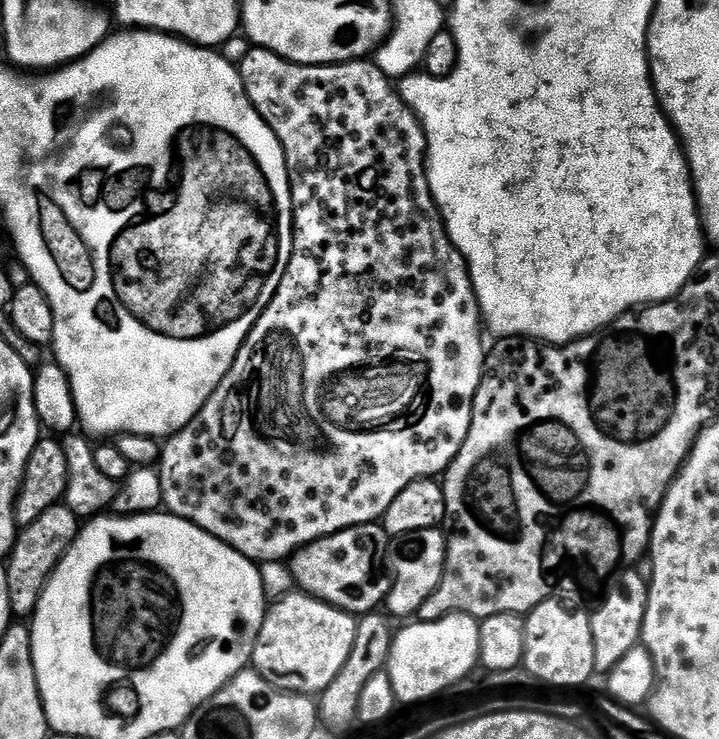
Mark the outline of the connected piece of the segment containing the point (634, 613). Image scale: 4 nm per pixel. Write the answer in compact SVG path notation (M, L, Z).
M628 566L625 572L617 571L608 584L608 593L604 601L591 613L592 633L594 634L594 662L596 672L607 674L622 660L623 655L630 654L640 643L644 634L644 619L648 605L648 586L635 567Z

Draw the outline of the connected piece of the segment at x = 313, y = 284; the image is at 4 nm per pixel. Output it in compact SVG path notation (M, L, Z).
M252 46L249 52L238 65L240 77L244 83L246 94L258 110L258 114L274 130L278 142L284 147L284 157L288 167L288 181L292 187L292 253L290 262L286 266L286 274L282 274L282 282L278 282L278 290L274 298L266 306L266 310L258 318L258 322L250 330L250 334L244 339L244 345L240 347L240 353L236 356L236 361L230 366L226 378L214 390L214 394L202 406L202 410L190 421L180 432L167 437L163 441L160 459L158 461L158 471L161 480L161 494L163 496L163 507L171 515L181 516L184 520L189 520L191 524L197 524L202 530L206 530L214 538L226 542L238 554L242 554L253 562L263 562L265 560L287 561L300 548L305 548L307 544L313 544L316 540L326 538L330 534L338 534L347 528L353 528L359 524L377 523L390 510L390 502L410 486L410 482L415 480L426 480L439 477L448 471L452 465L452 459L458 454L462 442L466 442L466 434L470 430L472 421L472 403L476 397L476 391L480 385L480 376L484 373L484 358L486 355L486 344L480 337L482 333L482 313L480 303L476 301L476 292L472 289L472 279L468 273L468 263L462 258L462 254L452 245L452 240L448 232L444 229L444 219L436 208L434 198L430 194L428 185L428 169L426 167L426 145L424 143L424 131L420 128L420 122L412 112L404 105L404 100L400 97L399 91L394 87L393 81L382 70L378 70L375 62L367 59L348 60L344 64L295 64L278 54L274 54L265 48Z

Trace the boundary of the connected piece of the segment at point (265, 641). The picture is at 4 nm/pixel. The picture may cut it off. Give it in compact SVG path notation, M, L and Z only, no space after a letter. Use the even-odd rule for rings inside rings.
M291 592L265 611L262 630L252 651L251 667L266 678L266 682L284 692L322 693L330 682L334 682L346 658L350 658L357 623L357 617L351 612L344 612L325 600L317 600L307 592Z

